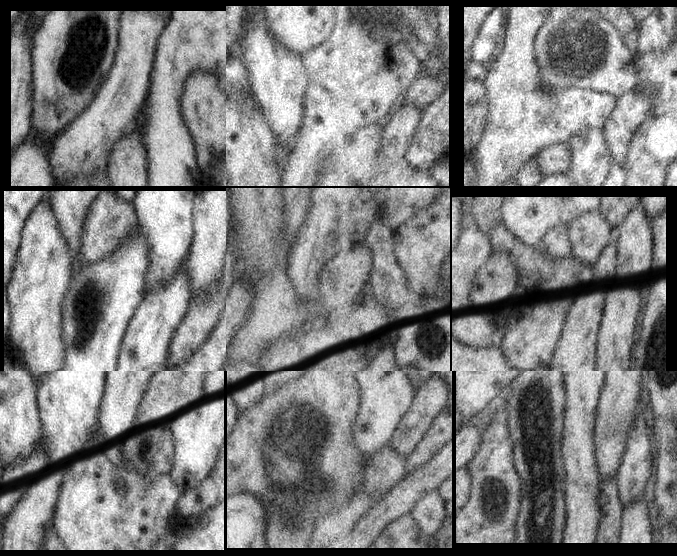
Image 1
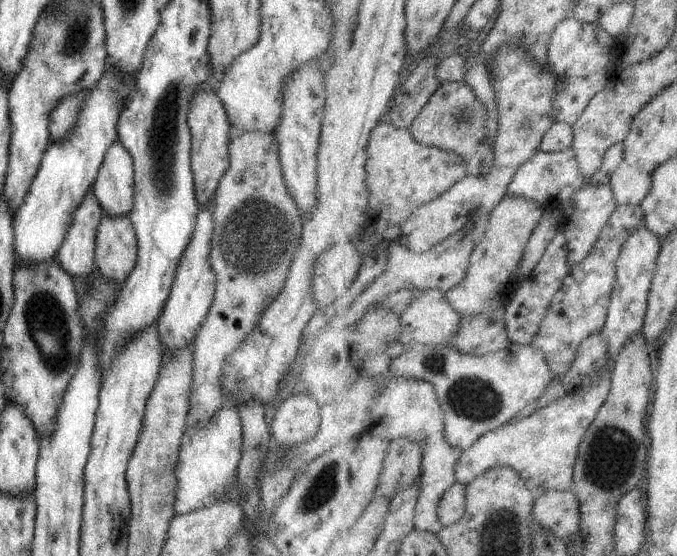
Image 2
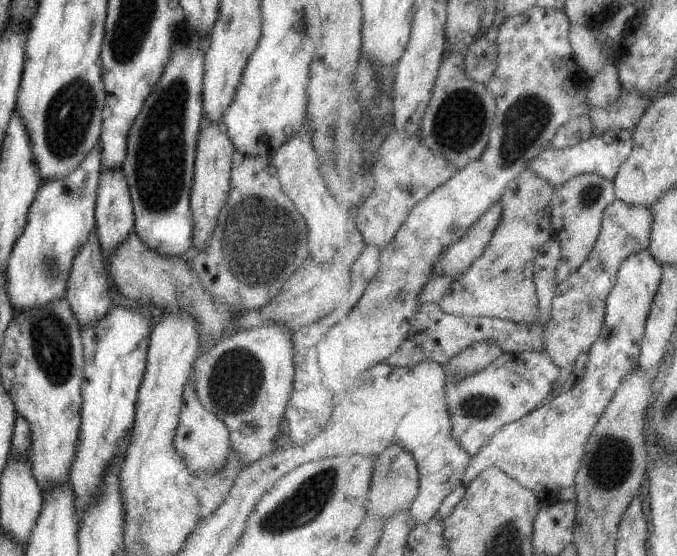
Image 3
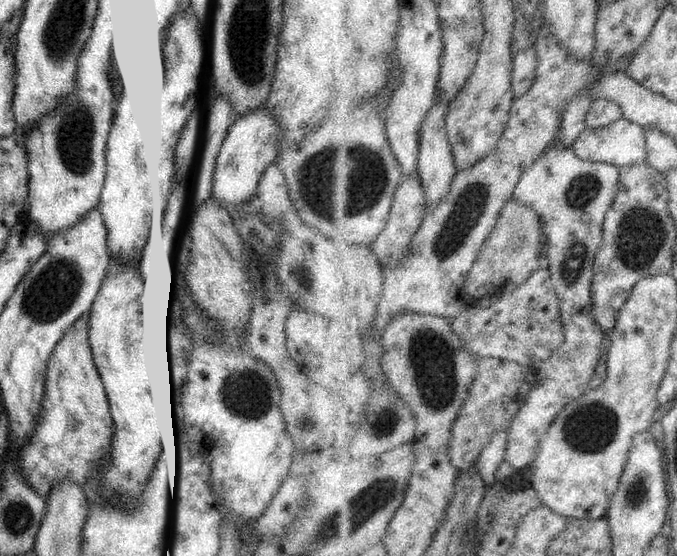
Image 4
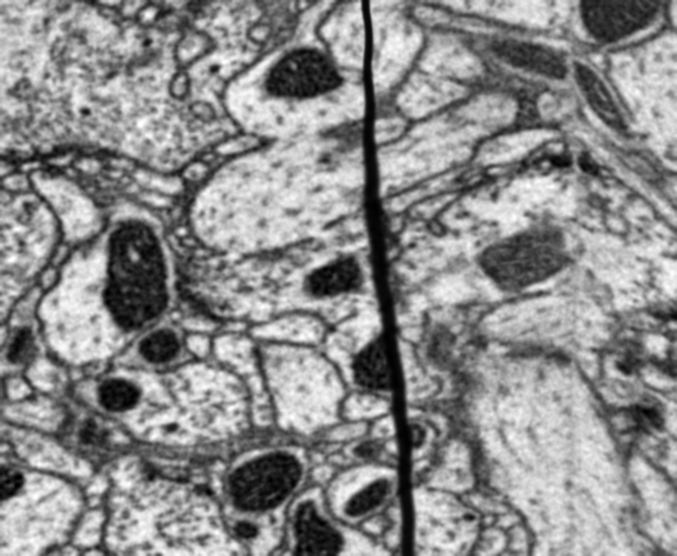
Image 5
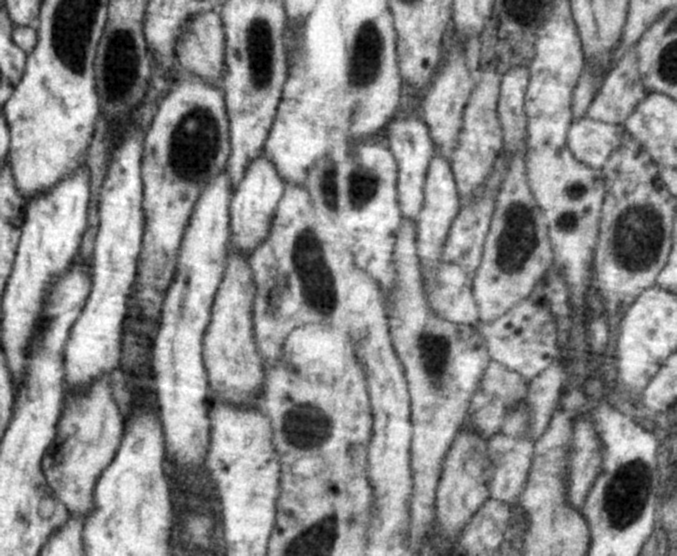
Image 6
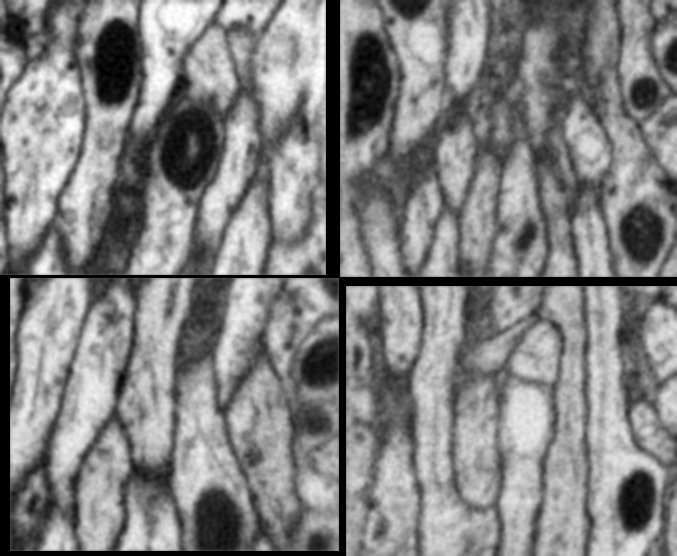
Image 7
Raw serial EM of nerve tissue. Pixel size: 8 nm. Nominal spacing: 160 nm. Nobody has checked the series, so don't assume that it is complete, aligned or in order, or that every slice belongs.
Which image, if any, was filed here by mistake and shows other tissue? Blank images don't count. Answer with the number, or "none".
5

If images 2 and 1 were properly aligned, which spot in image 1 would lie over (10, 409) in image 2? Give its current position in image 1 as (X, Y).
(11, 414)

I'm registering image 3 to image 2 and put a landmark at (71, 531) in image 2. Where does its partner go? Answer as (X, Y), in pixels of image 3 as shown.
(71, 531)

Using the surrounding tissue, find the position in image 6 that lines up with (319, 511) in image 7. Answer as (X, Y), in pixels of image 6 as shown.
(310, 516)

